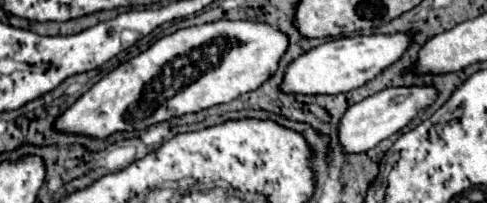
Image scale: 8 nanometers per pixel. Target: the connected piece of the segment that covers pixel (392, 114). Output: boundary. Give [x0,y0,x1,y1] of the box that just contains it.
[340,85,438,153]

